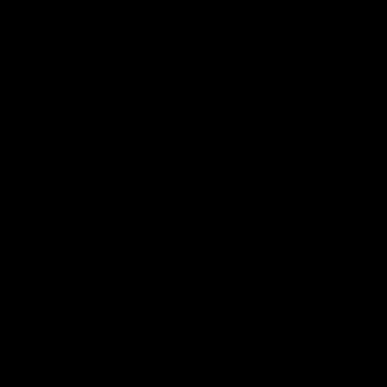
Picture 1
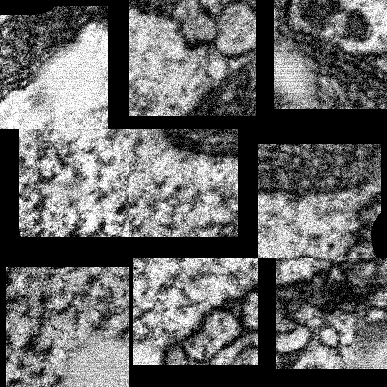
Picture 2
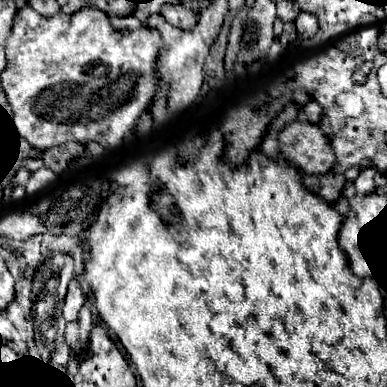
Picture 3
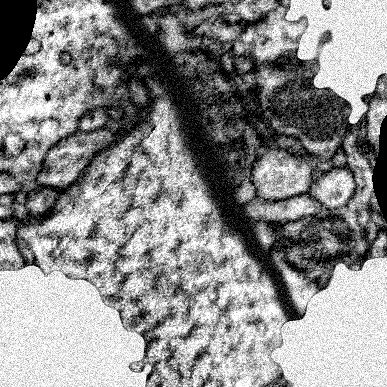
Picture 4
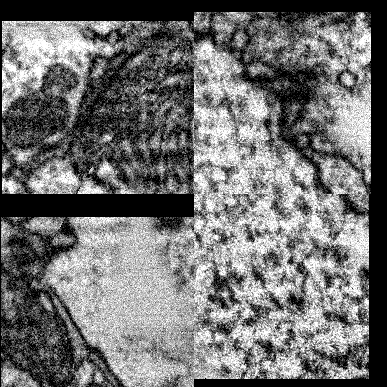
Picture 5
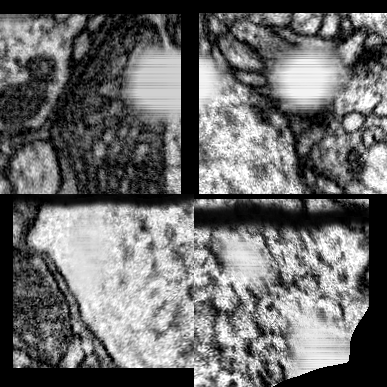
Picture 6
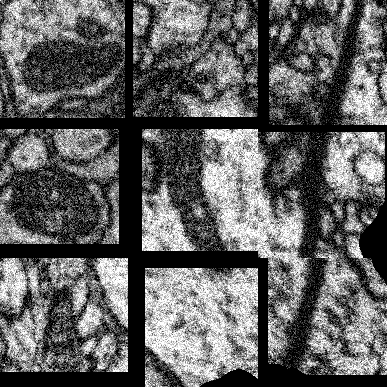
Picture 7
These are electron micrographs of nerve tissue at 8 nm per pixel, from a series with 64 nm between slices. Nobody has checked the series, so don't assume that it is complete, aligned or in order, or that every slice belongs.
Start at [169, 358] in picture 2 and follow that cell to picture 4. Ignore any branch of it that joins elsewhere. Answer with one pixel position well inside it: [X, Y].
[39, 201]

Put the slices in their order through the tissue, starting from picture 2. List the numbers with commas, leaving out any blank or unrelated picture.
2, 6, 5, 4, 7, 3

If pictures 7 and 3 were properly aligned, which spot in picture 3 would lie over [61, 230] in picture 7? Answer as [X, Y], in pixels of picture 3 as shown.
[48, 220]

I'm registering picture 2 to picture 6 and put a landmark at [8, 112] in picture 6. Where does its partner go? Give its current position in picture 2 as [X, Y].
[303, 2]

